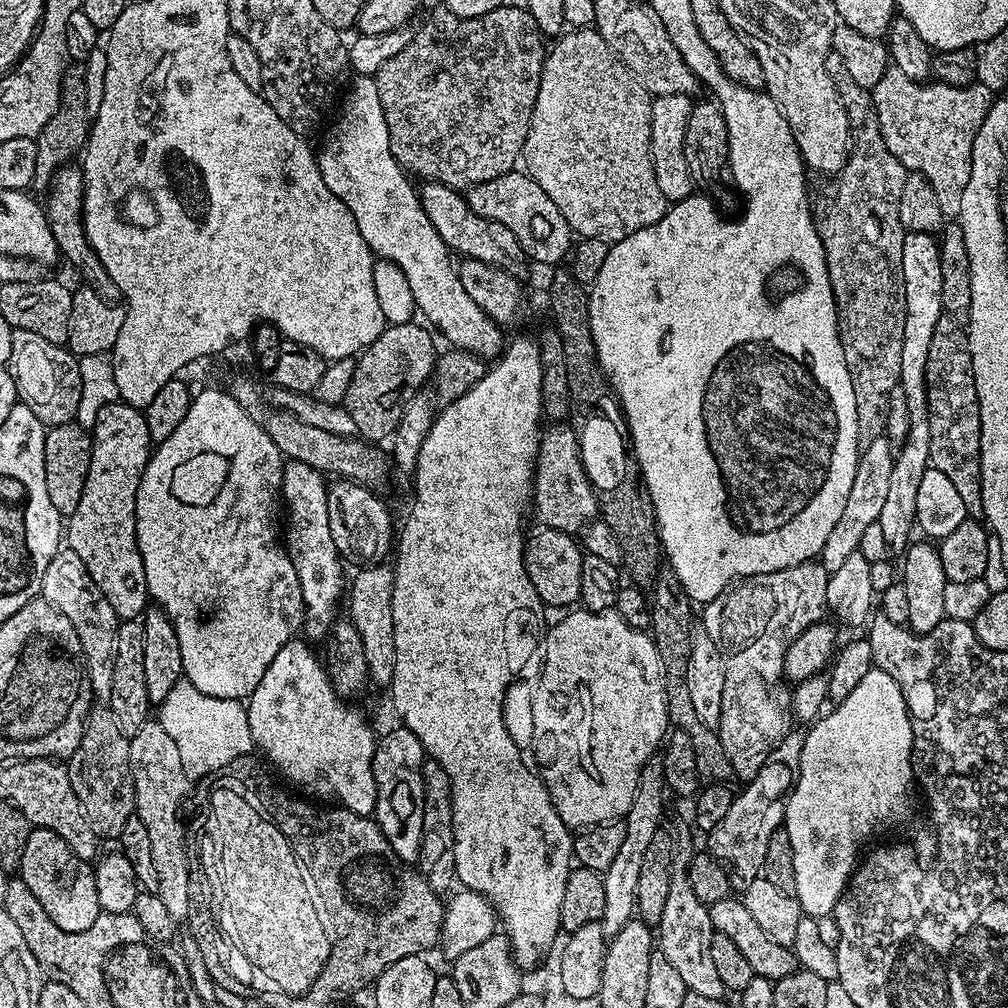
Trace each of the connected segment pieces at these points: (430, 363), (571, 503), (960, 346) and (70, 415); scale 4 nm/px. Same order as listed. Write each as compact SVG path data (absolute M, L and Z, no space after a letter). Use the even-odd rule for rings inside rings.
M389 323L383 334L355 357L354 378L350 378L343 405L354 418L357 433L369 442L387 441L395 433L405 406L433 375L438 359L437 337L420 324Z
M560 422L548 427L543 429L540 437L540 454L532 478L531 503L536 504L535 523L569 534L580 534L597 519L596 491L588 480L580 457L580 438L577 429L563 428L566 426Z
M943 314L938 318L938 326L934 326L934 338L930 338L930 354L926 358L926 402L930 422L928 463L934 470L942 470L942 474L950 478L962 502L966 502L969 517L983 517L980 481L982 418L968 334L961 321Z
M13 328L10 350L10 367L19 403L30 406L38 422L48 428L73 423L78 414L78 402L82 402L82 374L77 356L65 345L55 344L21 328Z

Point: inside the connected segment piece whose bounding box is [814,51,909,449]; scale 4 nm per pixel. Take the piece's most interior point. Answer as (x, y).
(857, 218)

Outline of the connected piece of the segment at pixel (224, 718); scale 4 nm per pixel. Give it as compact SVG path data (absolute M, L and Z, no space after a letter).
M181 679L159 704L158 712L158 723L162 730L166 730L166 734L170 734L174 746L178 746L182 770L190 778L208 776L222 770L222 766L247 757L248 751L253 751L248 710L241 701L202 694L202 690L188 680Z

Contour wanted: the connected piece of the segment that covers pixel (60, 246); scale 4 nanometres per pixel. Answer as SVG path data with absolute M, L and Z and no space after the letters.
M69 162L54 174L46 189L46 211L48 222L52 226L52 233L56 239L56 246L61 257L64 256L80 271L80 276L87 287L92 288L106 299L115 301L120 296L118 286L110 278L102 266L102 262L94 254L94 250L88 245L88 239L84 233L84 173L75 163Z

